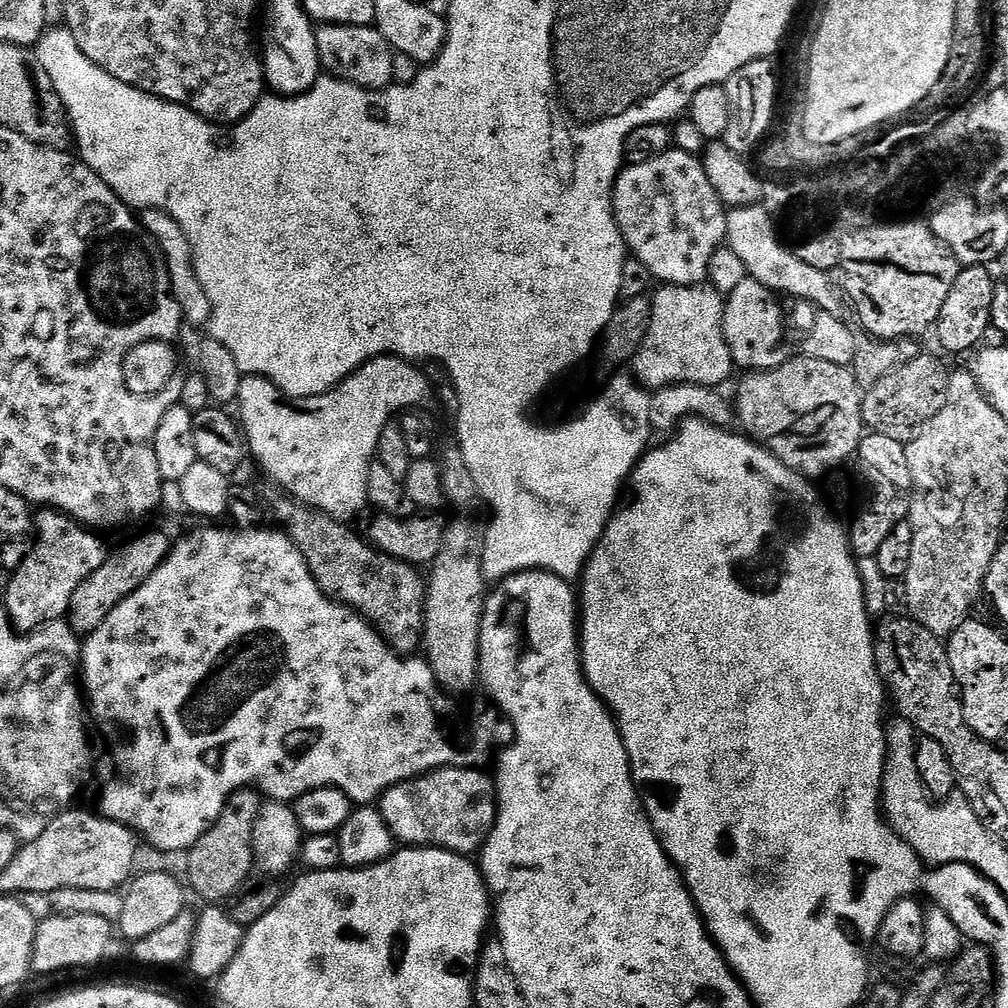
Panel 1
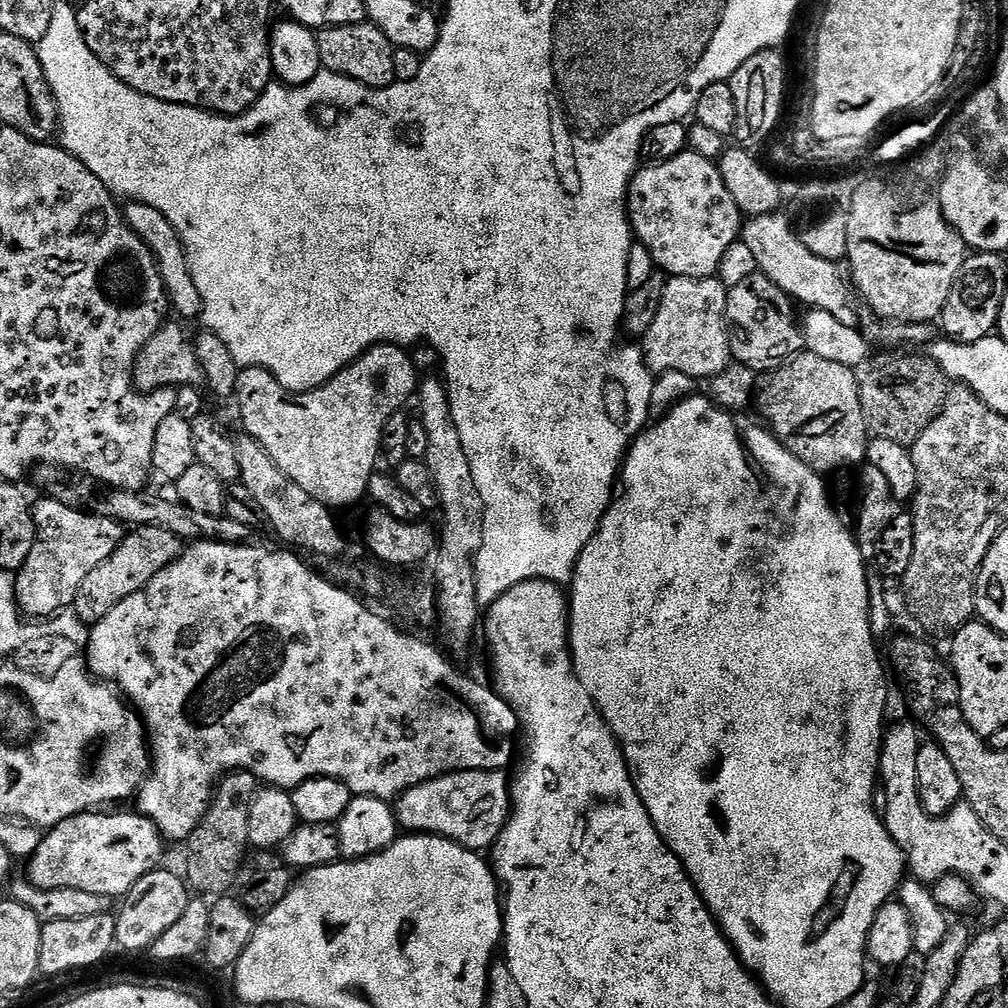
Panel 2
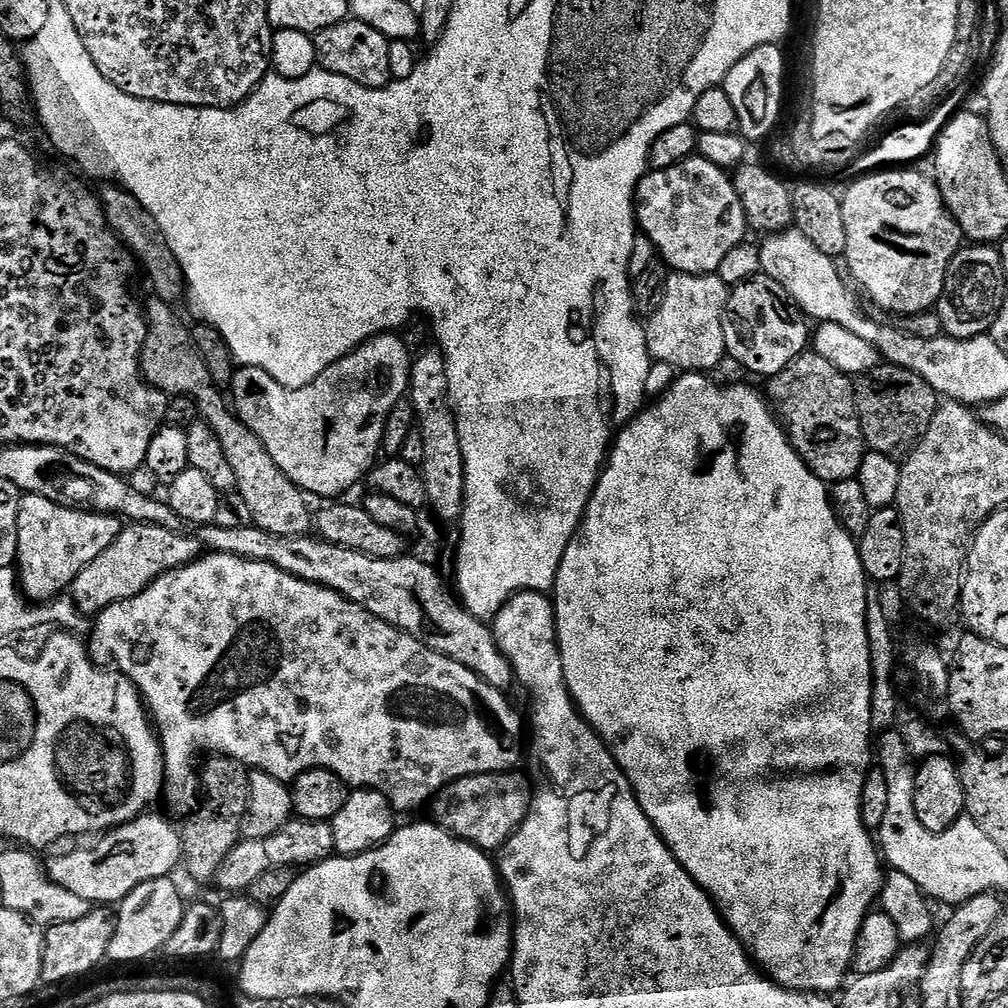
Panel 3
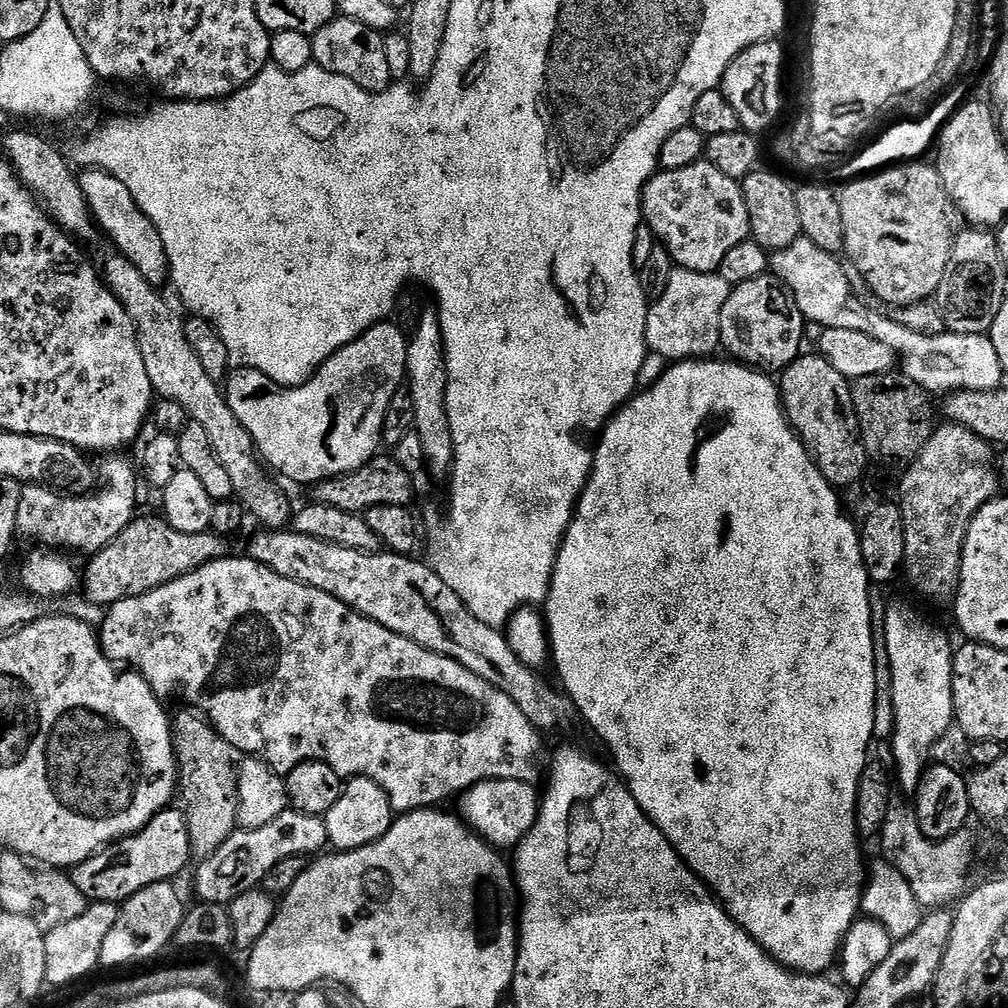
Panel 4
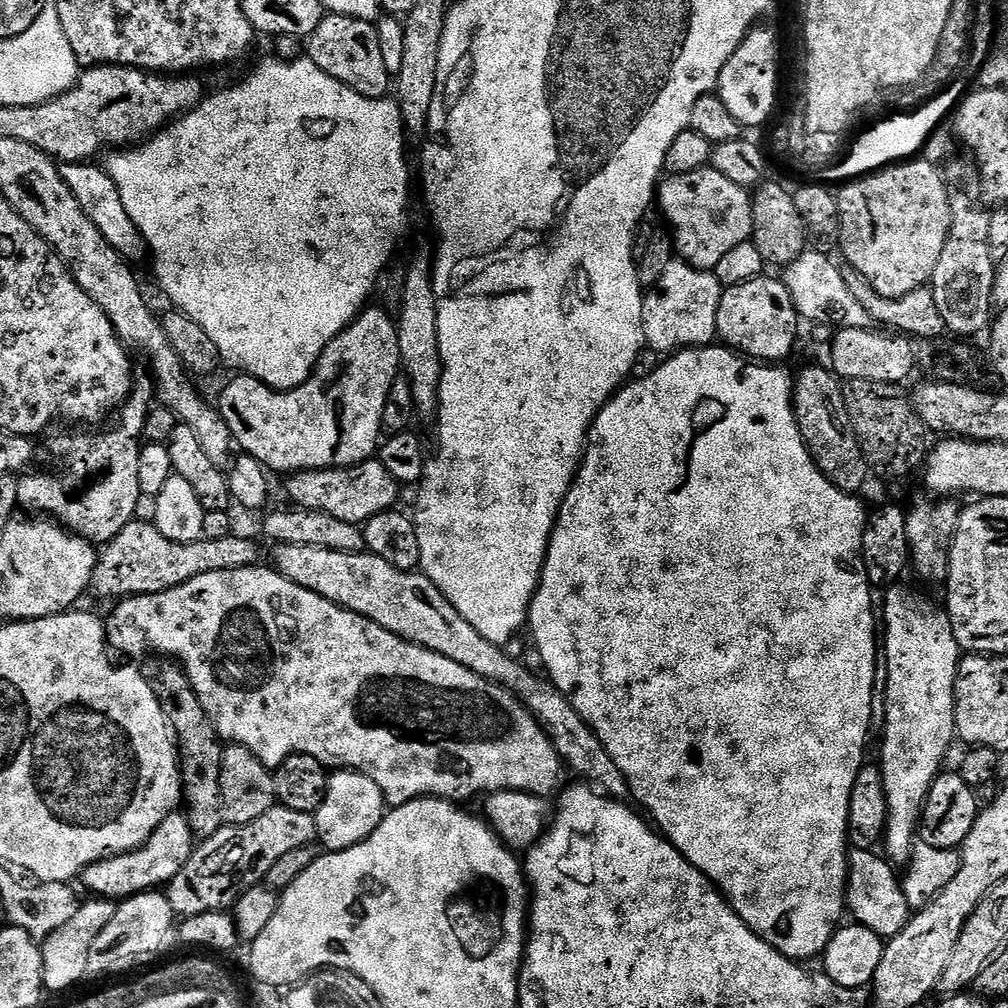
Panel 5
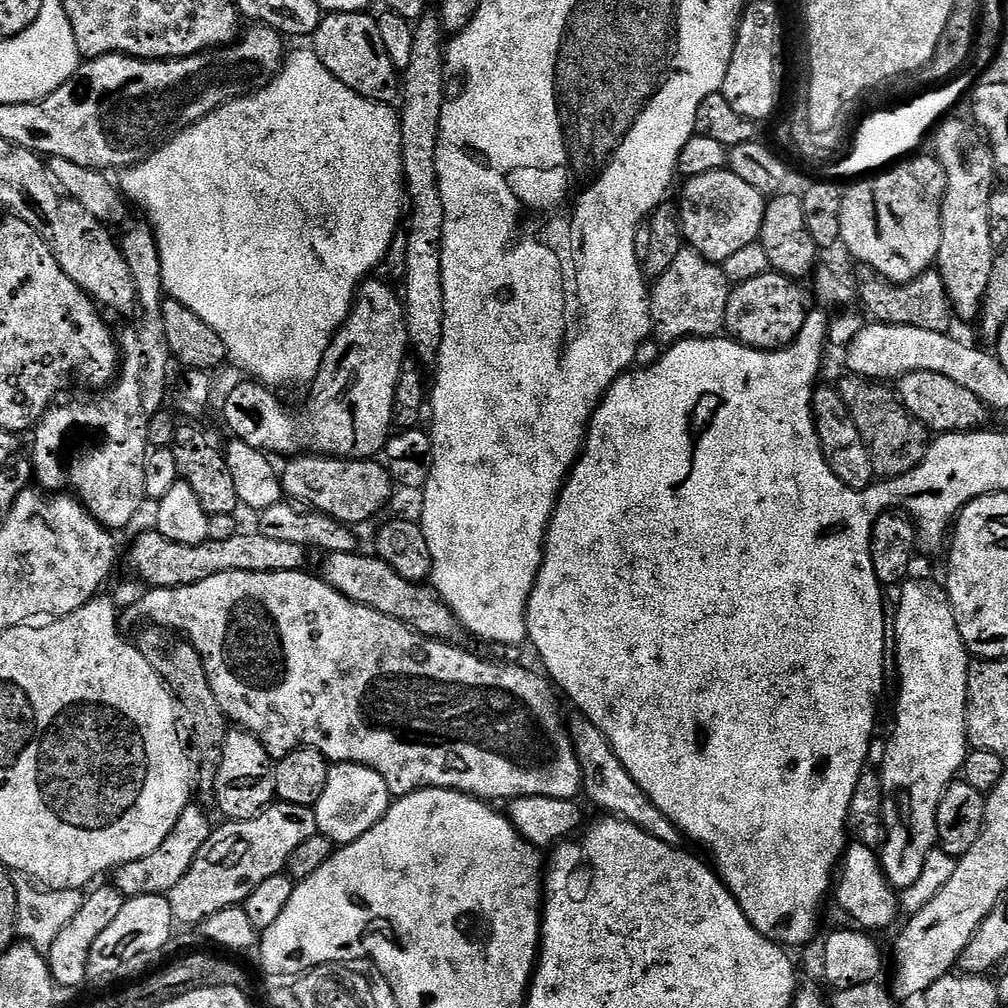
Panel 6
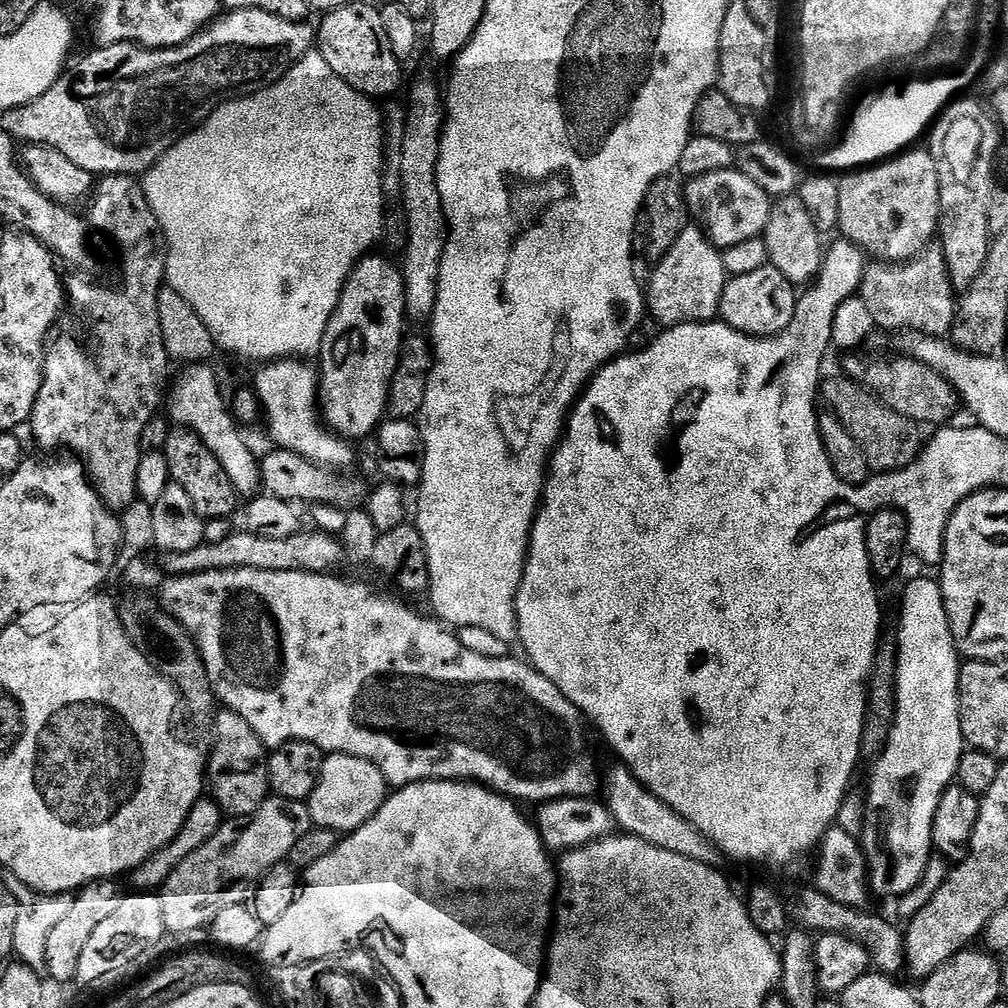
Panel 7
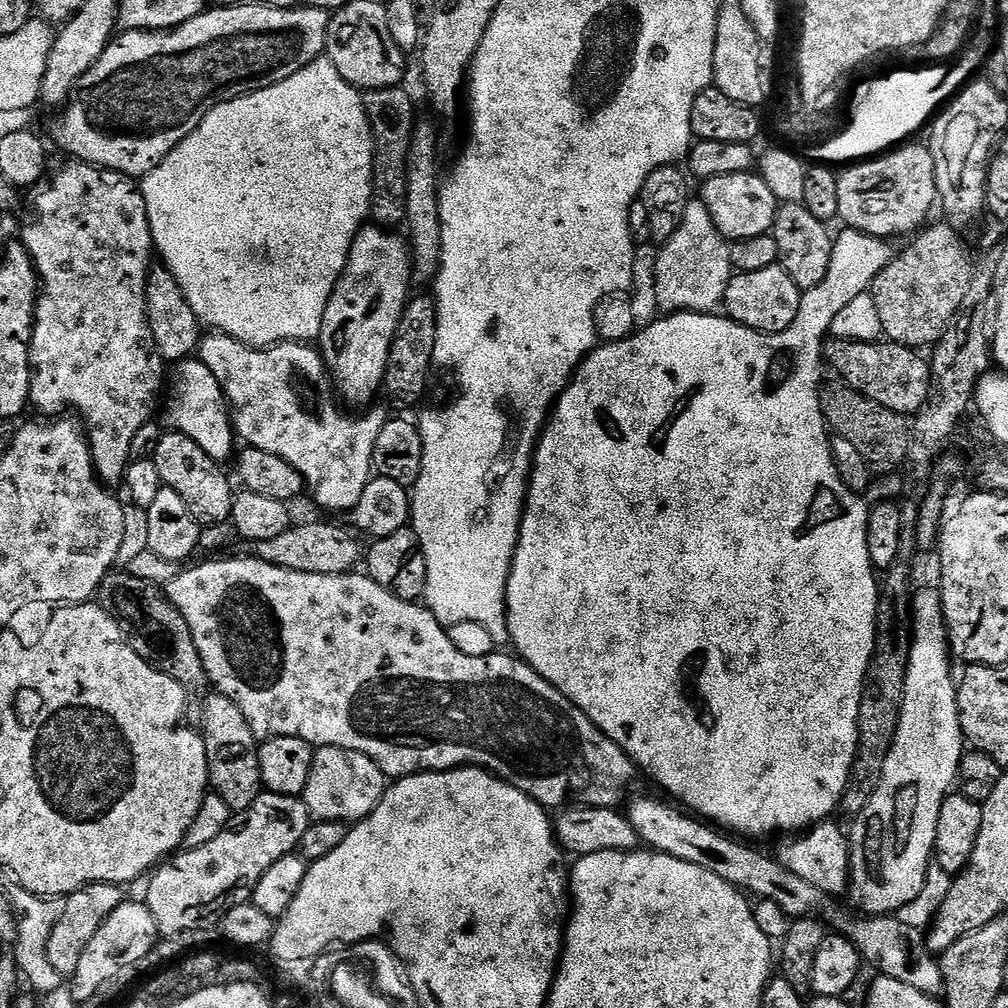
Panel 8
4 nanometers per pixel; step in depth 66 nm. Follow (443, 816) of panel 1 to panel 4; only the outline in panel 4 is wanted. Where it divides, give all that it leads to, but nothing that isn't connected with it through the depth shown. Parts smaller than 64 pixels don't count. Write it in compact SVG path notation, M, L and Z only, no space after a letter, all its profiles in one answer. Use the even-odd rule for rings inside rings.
M483 780L470 786L459 797L458 815L481 840L497 850L515 849L530 834L540 813L541 793L536 784L521 780Z

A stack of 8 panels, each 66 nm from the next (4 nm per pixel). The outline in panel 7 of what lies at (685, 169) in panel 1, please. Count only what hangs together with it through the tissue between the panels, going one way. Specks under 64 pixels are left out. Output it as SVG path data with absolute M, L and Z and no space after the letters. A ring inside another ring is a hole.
M735 167L691 177L684 184L684 200L691 219L704 229L713 246L721 250L763 236L774 203L773 197L762 190L758 182L750 182L750 178Z

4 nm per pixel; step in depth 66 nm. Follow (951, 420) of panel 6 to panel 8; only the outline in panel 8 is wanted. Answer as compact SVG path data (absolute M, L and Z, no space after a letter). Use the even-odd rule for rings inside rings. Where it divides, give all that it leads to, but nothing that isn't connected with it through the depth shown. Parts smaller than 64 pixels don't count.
M829 339L826 344L826 364L837 372L843 383L850 385L858 394L894 410L905 418L915 417L930 403L930 364L915 348L891 342L873 342Z

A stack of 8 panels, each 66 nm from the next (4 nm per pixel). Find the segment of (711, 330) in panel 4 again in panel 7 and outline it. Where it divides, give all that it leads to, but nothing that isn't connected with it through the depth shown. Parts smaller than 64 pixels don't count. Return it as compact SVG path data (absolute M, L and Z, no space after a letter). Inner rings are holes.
M690 226L678 234L678 242L662 257L655 261L652 277L646 280L646 308L654 319L664 328L673 328L679 324L707 324L715 321L720 314L722 290L730 279L724 268L724 258L721 249L715 248L699 226Z

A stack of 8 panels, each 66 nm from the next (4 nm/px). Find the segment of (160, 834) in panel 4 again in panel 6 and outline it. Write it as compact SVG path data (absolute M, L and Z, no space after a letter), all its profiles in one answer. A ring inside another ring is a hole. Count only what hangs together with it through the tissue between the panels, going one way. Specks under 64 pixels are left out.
M193 802L186 806L182 818L170 830L166 842L154 850L154 854L146 854L146 858L138 858L134 862L126 862L122 867L115 869L114 883L126 898L156 895L168 896L174 890L194 862L198 858L198 850L206 846L206 842L212 837L214 823L198 806L199 803Z

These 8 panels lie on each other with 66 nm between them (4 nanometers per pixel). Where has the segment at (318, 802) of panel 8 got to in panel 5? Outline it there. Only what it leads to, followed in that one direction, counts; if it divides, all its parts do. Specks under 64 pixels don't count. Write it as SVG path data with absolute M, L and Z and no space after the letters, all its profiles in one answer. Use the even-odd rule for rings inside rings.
M336 770L329 775L328 790L322 806L316 809L316 831L324 839L328 850L349 848L361 844L383 822L386 815L386 797L375 776L355 770Z

